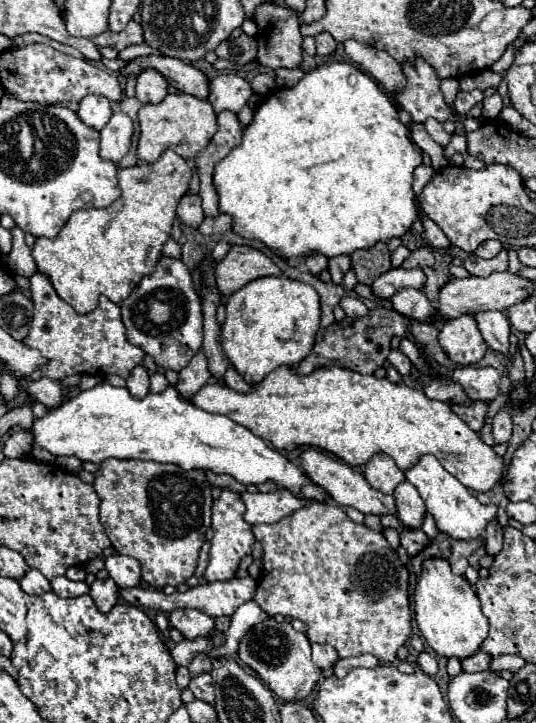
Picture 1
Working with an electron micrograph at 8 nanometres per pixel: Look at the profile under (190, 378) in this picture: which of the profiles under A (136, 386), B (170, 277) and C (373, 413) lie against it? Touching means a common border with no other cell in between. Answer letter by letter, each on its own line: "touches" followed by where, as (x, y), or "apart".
A: apart
B: touches (190, 360)
C: touches (200, 389)

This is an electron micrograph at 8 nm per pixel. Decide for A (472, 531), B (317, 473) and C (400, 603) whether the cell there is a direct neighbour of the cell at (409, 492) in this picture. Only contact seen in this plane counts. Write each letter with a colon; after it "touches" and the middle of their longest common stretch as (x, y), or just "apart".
A: touches (418, 493)
B: touches (395, 504)
C: apart

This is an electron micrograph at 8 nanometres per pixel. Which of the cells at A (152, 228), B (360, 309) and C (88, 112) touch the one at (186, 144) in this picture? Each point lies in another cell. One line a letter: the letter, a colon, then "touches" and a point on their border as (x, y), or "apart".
A: touches (162, 153)
B: apart
C: apart

